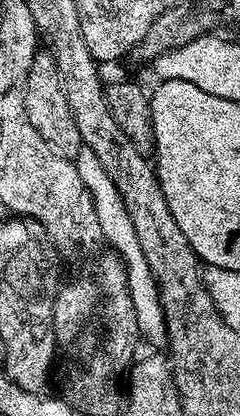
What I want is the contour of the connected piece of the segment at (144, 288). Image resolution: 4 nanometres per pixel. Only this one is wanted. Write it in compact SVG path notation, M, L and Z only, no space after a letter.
M82 149L75 160L79 175L86 183L87 189L94 201L95 213L98 214L99 225L102 227L100 238L110 243L122 262L125 263L126 273L129 274L129 287L131 299L134 302L135 317L138 318L138 329L140 334L151 342L157 343L166 338L165 314L161 308L161 298L157 292L157 283L153 279L151 269L147 265L147 257L143 257L143 249L139 249L139 237L135 237L135 229L131 225L131 217L115 189L115 185L107 177L107 173L95 165L92 151Z

